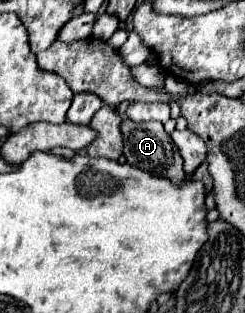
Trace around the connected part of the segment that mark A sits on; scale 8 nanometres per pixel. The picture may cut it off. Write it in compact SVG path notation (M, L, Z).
M124 119L122 135L124 135L124 157L126 157L126 161L130 161L132 167L138 167L152 175L168 177L174 185L180 185L186 179L186 173L182 169L182 157L180 157L178 149L174 147L172 137L164 131L162 123L158 123L158 121L134 123L130 119Z

